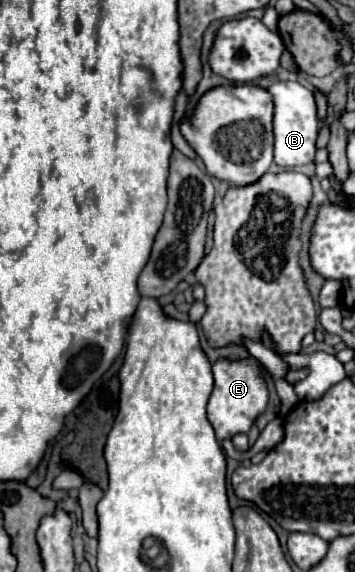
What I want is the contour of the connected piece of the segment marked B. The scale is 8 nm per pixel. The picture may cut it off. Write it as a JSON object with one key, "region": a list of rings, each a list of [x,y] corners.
{"region":[[[280,81],[268,87],[274,103],[274,163],[280,167],[298,167],[314,161],[316,135],[318,135],[318,117],[314,93],[296,81]]]}

